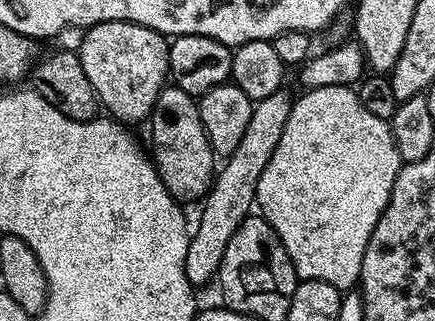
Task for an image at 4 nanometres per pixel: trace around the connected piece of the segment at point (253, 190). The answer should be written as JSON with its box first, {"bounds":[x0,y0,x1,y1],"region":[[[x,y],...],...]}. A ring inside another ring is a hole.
{"bounds":[184,90,292,286],"region":[[[286,90],[276,94],[268,94],[268,98],[254,101],[254,113],[248,118],[248,126],[240,138],[240,146],[232,150],[232,154],[225,157],[226,164],[217,169],[210,191],[201,201],[202,217],[198,220],[198,229],[193,229],[188,258],[184,262],[184,270],[188,274],[188,282],[195,286],[206,284],[217,277],[220,262],[224,258],[224,250],[228,250],[228,241],[232,234],[251,215],[258,195],[260,174],[264,174],[264,166],[268,166],[268,158],[280,146],[280,137],[284,135],[284,125],[288,122],[292,96]]]}

